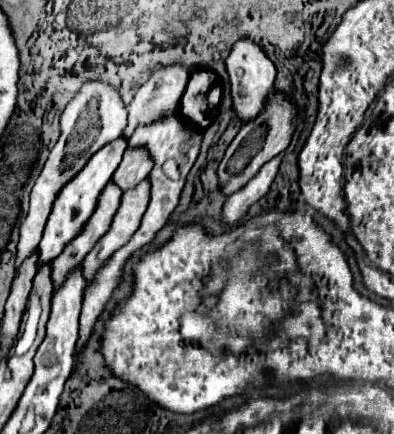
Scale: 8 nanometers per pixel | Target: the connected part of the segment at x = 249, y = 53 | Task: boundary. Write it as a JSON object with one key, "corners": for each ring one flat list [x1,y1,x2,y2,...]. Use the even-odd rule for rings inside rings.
{"corners":[[241,39,235,43,231,55,227,57,227,73,229,73,229,83,231,83,231,99,233,99,233,111,241,123,249,123,263,111,265,101,271,93,273,81,275,81,275,65,271,59,265,55,261,47,257,47,251,39]]}

